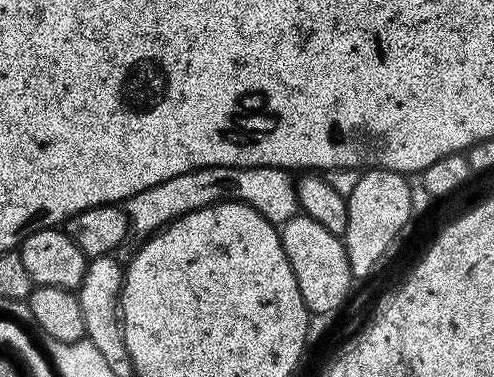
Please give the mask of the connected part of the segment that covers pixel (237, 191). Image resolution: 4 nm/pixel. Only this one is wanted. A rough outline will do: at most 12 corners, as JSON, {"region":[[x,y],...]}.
{"region":[[204,167],[125,200],[144,241],[226,201],[275,225],[299,211],[279,167]]}

